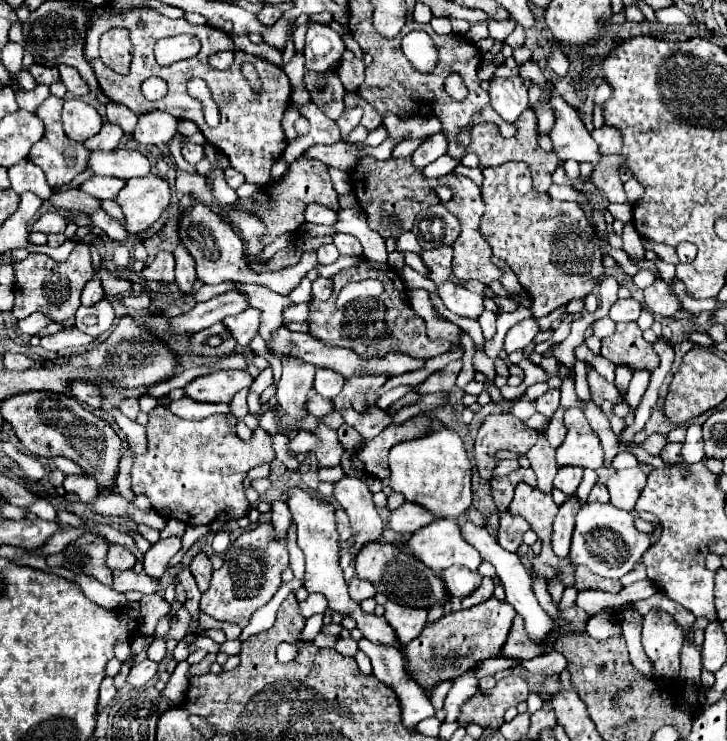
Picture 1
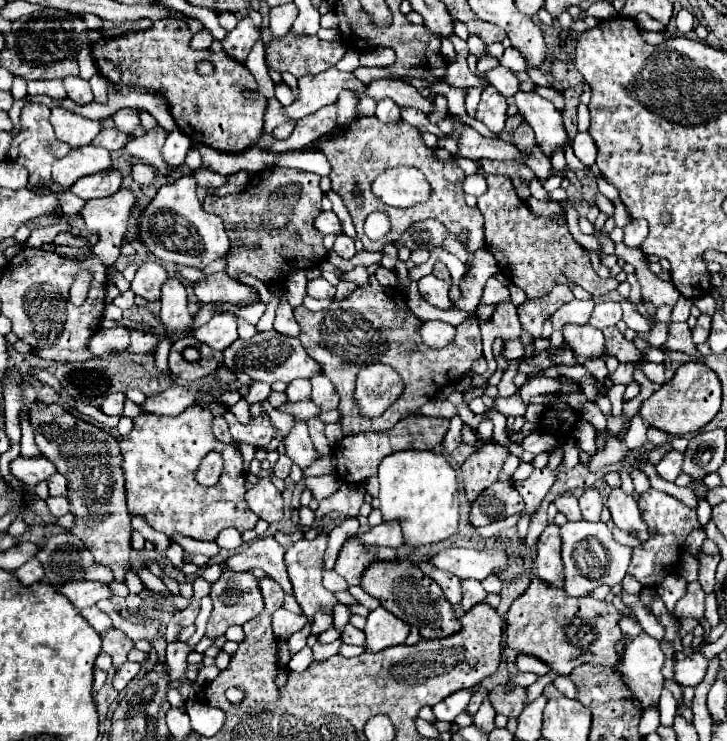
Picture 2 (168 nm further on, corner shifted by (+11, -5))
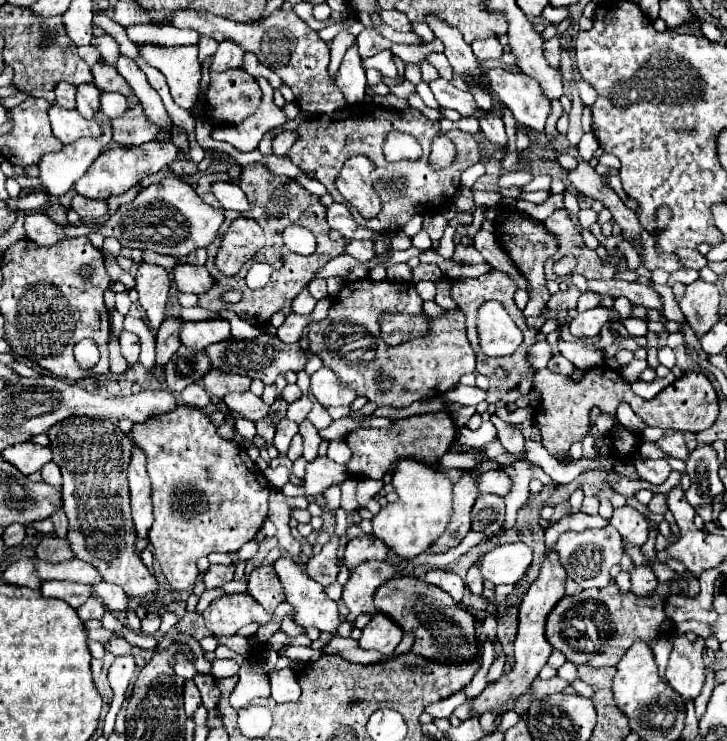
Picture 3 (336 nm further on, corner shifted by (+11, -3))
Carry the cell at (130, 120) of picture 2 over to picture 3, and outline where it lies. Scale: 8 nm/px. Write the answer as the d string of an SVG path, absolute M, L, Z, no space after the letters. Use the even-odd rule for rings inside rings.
M102 92L100 94L100 110L108 116L108 118L116 118L120 114L124 114L124 110L128 110L128 102L122 94L118 92Z

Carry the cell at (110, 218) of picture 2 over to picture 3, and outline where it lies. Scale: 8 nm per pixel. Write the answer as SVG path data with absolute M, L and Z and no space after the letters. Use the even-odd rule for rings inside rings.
M74 196L70 208L82 216L82 218L96 218L96 216L106 216L108 212L108 204L104 200L88 200L84 196Z

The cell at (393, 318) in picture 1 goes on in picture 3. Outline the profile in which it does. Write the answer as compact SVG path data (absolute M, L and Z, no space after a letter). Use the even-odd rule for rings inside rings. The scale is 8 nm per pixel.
M370 278L346 282L344 288L332 302L328 318L320 322L310 322L310 352L320 356L324 366L334 370L334 374L346 386L352 386L358 396L366 396L378 406L404 408L416 400L438 398L446 390L454 388L460 376L474 372L476 354L466 338L464 314L460 310L448 310L442 318L430 320L430 334L424 338L414 338L400 346L388 346L380 340L378 320L384 314L424 314L422 298L416 294L412 282L374 282ZM376 374L392 378L388 390L380 390L374 384Z

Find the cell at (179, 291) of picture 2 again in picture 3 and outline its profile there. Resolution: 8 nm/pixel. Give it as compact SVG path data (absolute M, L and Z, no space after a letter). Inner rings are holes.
M168 318L162 322L158 336L156 336L156 366L164 368L168 360L178 352L180 348L180 320Z

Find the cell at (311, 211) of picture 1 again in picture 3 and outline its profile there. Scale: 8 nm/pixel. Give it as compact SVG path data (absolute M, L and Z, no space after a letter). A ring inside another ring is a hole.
M334 202L330 208L326 208L326 220L330 228L338 230L344 238L350 238L350 240L376 240L380 236L378 232L372 232L370 228L358 226L346 204Z

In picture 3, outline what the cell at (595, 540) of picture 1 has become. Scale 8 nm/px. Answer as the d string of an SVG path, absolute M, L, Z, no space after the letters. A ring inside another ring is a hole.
M614 526L604 530L584 530L584 532L564 532L556 542L556 552L566 574L582 588L604 588L610 582L612 568L622 556L622 538Z

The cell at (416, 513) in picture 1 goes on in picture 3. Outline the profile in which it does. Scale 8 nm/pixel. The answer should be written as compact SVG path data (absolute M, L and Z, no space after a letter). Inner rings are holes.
M360 538L360 540L352 540L348 546L346 546L346 552L344 552L344 562L348 566L348 570L352 572L356 566L360 566L362 562L368 562L368 560L386 560L386 552L388 548L384 548L384 544L380 540L372 542L368 538Z

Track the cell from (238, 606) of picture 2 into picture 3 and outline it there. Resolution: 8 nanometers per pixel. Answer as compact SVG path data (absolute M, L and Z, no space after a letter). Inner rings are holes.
M230 594L214 600L204 616L206 628L214 636L234 636L250 622L270 622L270 614L250 594Z

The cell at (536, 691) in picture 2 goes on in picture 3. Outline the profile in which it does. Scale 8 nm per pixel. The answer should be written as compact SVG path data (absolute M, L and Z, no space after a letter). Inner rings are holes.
M565 662L557 669L557 676L568 682L572 682L577 678L577 666L571 662Z

